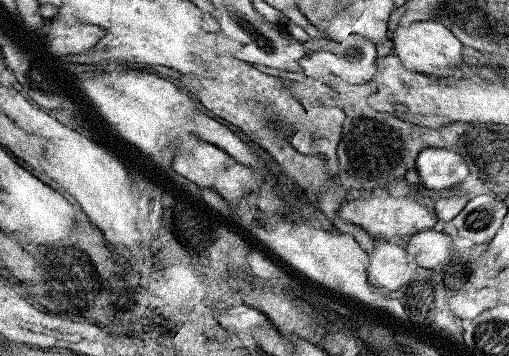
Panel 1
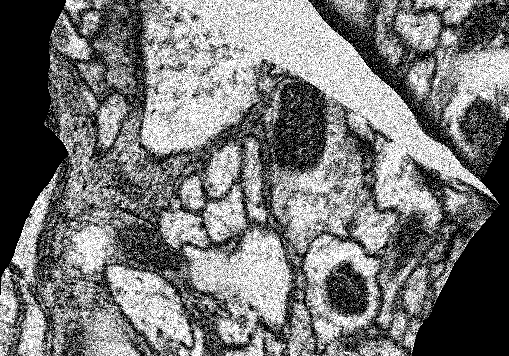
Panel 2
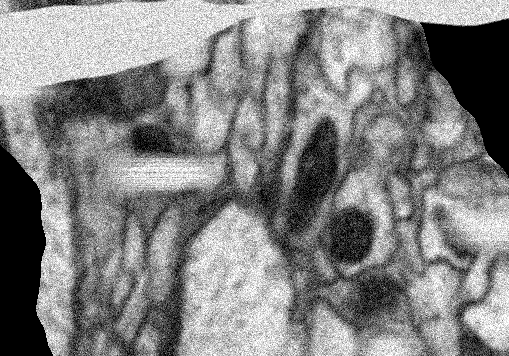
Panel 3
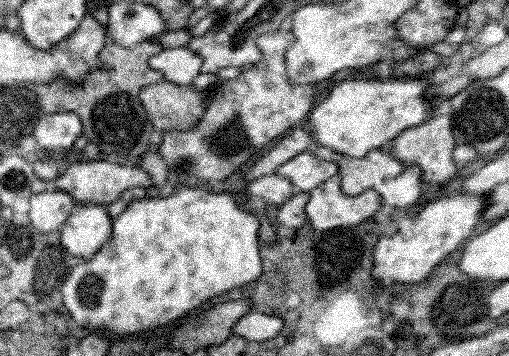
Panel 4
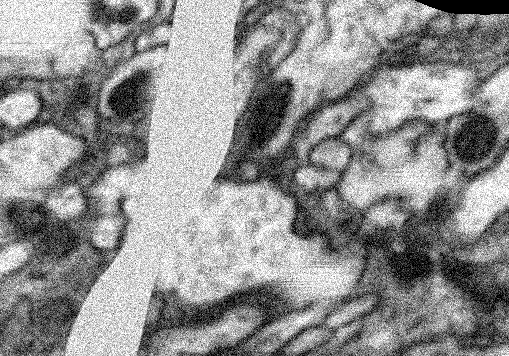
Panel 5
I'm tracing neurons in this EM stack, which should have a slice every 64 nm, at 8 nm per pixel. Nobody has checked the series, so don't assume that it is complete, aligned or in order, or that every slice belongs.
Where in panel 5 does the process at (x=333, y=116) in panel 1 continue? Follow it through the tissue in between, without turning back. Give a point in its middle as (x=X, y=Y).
(x=133, y=88)

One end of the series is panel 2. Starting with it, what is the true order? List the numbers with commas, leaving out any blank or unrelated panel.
2, 4, 1, 3, 5

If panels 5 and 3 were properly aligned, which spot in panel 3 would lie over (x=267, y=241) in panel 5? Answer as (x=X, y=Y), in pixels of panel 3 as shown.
(x=224, y=278)

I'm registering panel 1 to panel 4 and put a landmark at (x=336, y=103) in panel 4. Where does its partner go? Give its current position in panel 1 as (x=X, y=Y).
(x=171, y=97)

